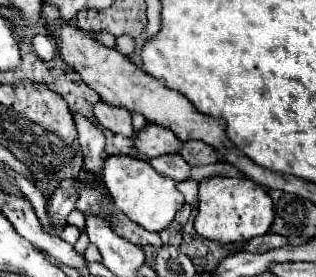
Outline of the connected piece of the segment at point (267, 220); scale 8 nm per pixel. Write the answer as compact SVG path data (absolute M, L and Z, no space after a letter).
M203 178L199 182L199 204L195 216L195 230L203 238L229 244L247 242L255 236L267 234L273 224L273 202L267 190L249 178Z

